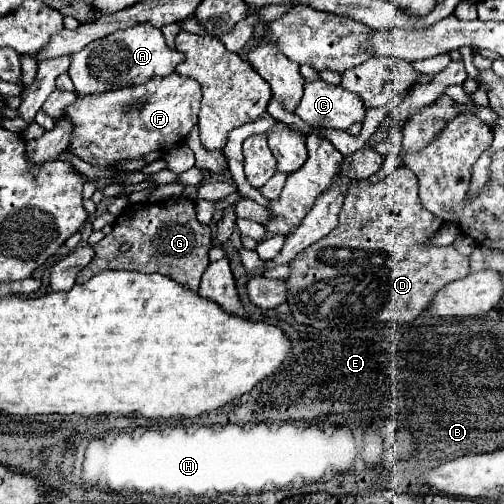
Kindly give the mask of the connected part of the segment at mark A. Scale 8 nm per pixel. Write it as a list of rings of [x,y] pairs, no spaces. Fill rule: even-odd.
[[[139,23],[129,29],[119,29],[77,51],[73,55],[73,65],[69,67],[69,77],[75,83],[75,93],[79,97],[87,97],[127,85],[141,85],[157,75],[169,75],[183,59],[185,55],[181,51],[171,49],[165,43],[165,35],[161,33],[161,29]]]

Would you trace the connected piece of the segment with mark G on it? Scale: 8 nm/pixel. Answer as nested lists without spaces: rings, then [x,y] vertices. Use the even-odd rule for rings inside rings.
[[[171,197],[159,203],[129,205],[113,225],[113,231],[103,237],[95,249],[95,259],[79,271],[77,283],[89,281],[93,275],[107,269],[129,269],[139,273],[163,273],[183,283],[189,289],[197,289],[203,271],[209,265],[211,227],[205,227],[195,217],[195,201],[189,197]],[[129,243],[129,251],[121,251],[121,245]]]

